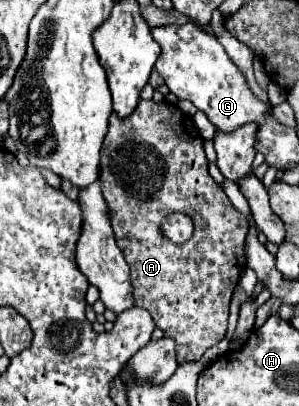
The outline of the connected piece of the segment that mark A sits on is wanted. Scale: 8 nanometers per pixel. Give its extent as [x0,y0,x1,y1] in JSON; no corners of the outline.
[99,101,247,363]

